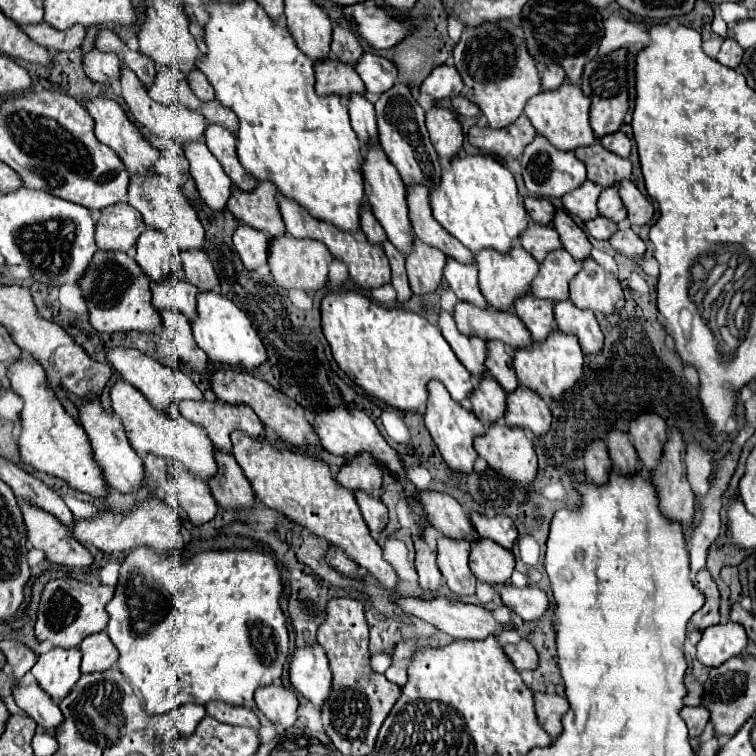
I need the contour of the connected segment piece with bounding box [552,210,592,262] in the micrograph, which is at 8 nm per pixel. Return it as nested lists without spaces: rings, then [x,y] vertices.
[[[556,210],[552,226],[556,232],[560,232],[560,240],[564,244],[564,250],[568,250],[572,254],[572,258],[582,262],[584,258],[590,256],[592,244],[590,244],[588,236],[574,224],[574,220],[564,210]]]

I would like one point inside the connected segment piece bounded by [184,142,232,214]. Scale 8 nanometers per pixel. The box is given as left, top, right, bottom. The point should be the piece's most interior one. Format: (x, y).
(211, 180)

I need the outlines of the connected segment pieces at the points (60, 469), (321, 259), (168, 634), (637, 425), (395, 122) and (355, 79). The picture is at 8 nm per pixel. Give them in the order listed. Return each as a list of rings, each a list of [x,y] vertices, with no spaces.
[[[22,356],[8,368],[8,378],[12,382],[14,392],[24,400],[24,408],[20,414],[22,462],[32,466],[32,470],[36,470],[36,472],[44,472],[44,474],[54,476],[56,480],[66,482],[70,488],[74,488],[78,492],[86,492],[94,498],[106,500],[108,484],[104,482],[104,470],[100,470],[100,466],[92,454],[84,428],[80,424],[76,424],[64,412],[62,404],[54,396],[54,390],[48,388],[44,368],[36,360]]]
[[[284,234],[270,242],[270,254],[268,254],[268,266],[272,270],[274,282],[284,290],[304,290],[304,292],[316,292],[326,286],[328,282],[328,268],[332,264],[332,254],[328,248],[316,240],[296,240],[290,234]]]
[[[144,546],[132,550],[122,562],[116,594],[106,612],[110,614],[110,640],[120,652],[118,668],[132,684],[144,711],[166,714],[188,702],[204,706],[212,700],[250,706],[254,690],[274,684],[288,658],[286,618],[278,604],[280,592],[280,572],[274,558],[264,552],[202,552],[188,562],[178,562],[170,554],[158,554]]]
[[[642,414],[630,424],[630,436],[644,468],[654,472],[666,444],[666,424],[658,414]]]
[[[396,84],[392,90],[384,92],[378,98],[374,108],[376,108],[376,118],[378,118],[380,144],[388,156],[388,160],[400,172],[402,182],[408,188],[422,184],[428,190],[434,190],[436,186],[440,186],[440,162],[438,162],[436,150],[430,144],[426,126],[424,126],[424,110],[412,98],[408,86]]]
[[[332,58],[326,62],[316,62],[316,94],[328,96],[338,94],[340,98],[350,98],[352,94],[366,94],[364,82],[356,74],[352,66],[334,62]]]

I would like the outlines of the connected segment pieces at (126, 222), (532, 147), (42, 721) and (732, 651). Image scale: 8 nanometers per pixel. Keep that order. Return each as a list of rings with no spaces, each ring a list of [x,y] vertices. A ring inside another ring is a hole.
[[[118,202],[116,206],[108,206],[100,212],[96,222],[96,244],[100,250],[108,252],[130,252],[144,230],[146,224],[140,214],[136,214],[136,210],[126,202]]]
[[[536,136],[534,142],[528,144],[528,148],[520,158],[520,166],[522,166],[524,184],[528,192],[536,198],[562,198],[564,194],[580,188],[580,184],[584,184],[586,180],[586,168],[574,156],[574,152],[560,152],[542,136]]]
[[[14,686],[14,700],[16,704],[34,718],[34,722],[42,728],[42,730],[56,730],[60,726],[62,720],[62,712],[58,708],[58,704],[52,702],[52,698],[38,686]]]
[[[736,622],[716,624],[702,632],[702,640],[698,642],[696,658],[708,666],[720,666],[732,656],[740,656],[742,650],[748,646],[748,636],[744,628]]]

